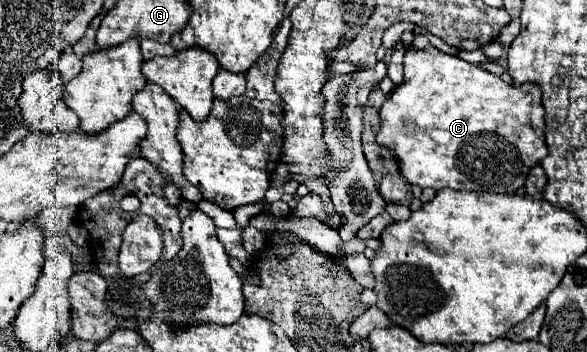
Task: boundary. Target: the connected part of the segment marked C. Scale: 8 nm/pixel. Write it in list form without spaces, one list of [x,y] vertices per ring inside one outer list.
[[[425,35],[413,39],[403,65],[405,81],[387,95],[381,109],[381,131],[377,133],[377,143],[395,151],[403,177],[411,185],[431,187],[435,191],[443,187],[477,193],[521,191],[527,173],[549,153],[545,145],[545,109],[541,105],[543,91],[539,85],[507,83],[479,65],[439,51]]]

